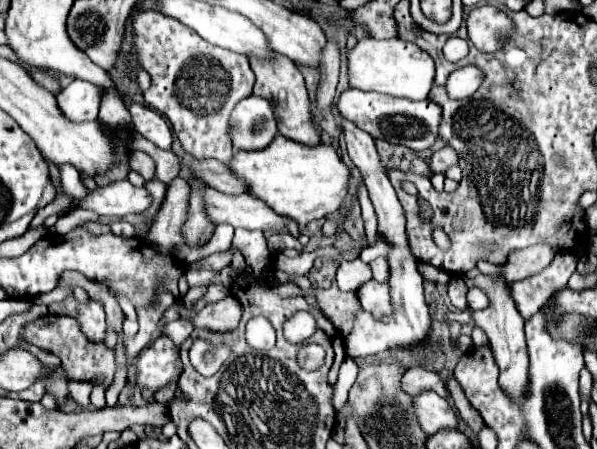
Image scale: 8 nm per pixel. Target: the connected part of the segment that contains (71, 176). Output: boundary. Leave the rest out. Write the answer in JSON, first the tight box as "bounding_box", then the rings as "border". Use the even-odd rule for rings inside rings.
{"bounding_box":[59,165,89,199],"border":[[[61,165],[59,169],[61,169],[61,177],[63,177],[61,185],[63,185],[63,189],[65,189],[67,195],[73,195],[77,199],[89,195],[89,191],[85,189],[85,185],[79,179],[79,171],[73,169],[73,165]]]}

